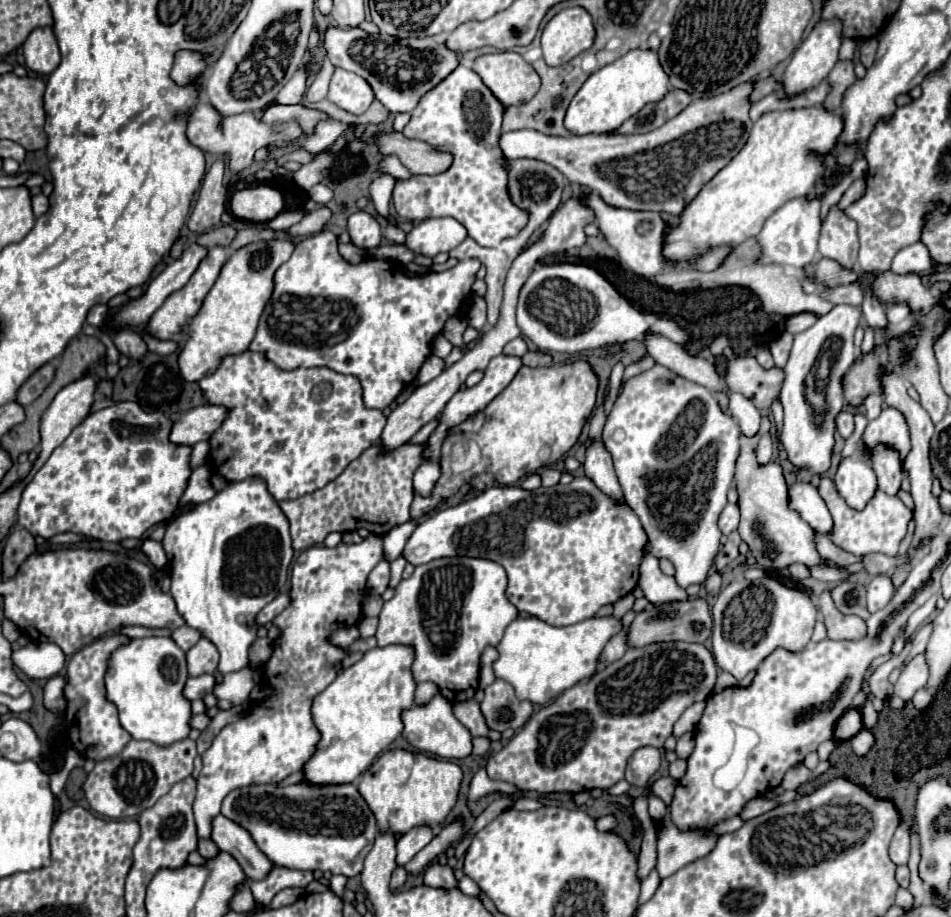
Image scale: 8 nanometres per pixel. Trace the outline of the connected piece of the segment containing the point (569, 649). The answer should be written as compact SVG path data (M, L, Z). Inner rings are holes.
M613 615L589 617L567 627L553 627L535 617L515 619L505 629L505 635L497 645L499 657L493 663L495 677L511 683L519 699L531 701L535 705L545 705L565 689L593 675L605 643L621 629L621 621Z

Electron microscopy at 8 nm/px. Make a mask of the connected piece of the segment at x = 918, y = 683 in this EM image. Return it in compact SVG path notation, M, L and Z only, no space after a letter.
M917 655L903 671L901 671L901 677L899 681L895 683L895 693L909 701L917 689L925 687L927 683L927 677L929 677L929 669L925 667L925 655Z

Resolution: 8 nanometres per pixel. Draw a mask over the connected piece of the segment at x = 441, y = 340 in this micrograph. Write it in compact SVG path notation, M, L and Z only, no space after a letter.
M437 335L437 337L433 339L433 343L431 343L431 351L433 351L433 355L439 355L439 357L449 355L451 349L453 349L453 345L451 345L443 335Z

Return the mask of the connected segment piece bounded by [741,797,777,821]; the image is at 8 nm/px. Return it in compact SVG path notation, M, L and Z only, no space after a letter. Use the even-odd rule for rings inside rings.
M757 797L757 799L751 799L745 809L741 811L741 817L747 821L747 819L755 819L767 811L771 811L773 807L777 807L777 801L773 799L763 799L763 797Z

